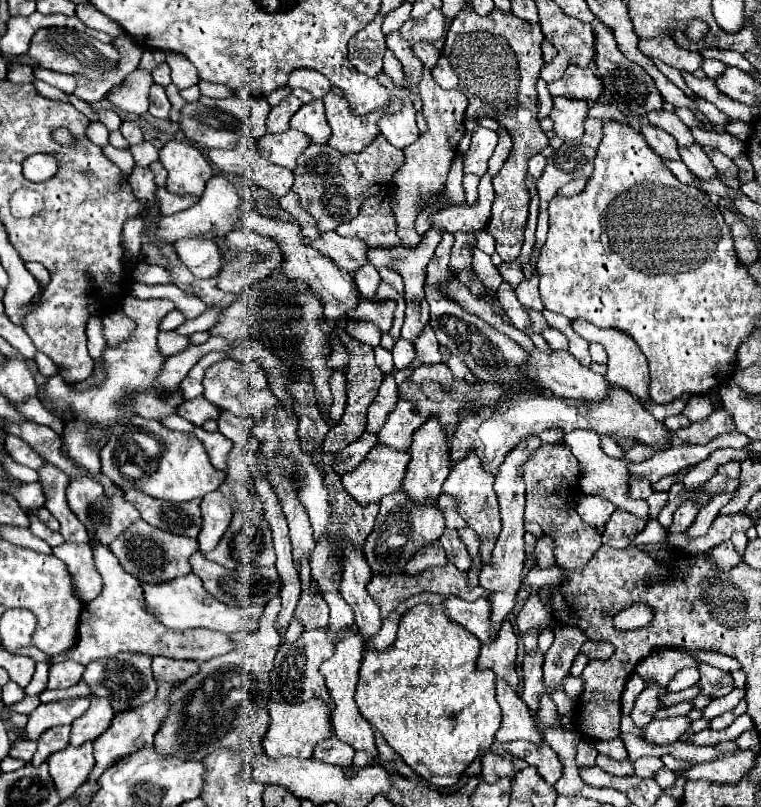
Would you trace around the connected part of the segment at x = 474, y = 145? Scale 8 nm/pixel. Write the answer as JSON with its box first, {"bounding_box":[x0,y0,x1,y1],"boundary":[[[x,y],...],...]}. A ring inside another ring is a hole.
{"bounding_box":[464,128,498,176],"boundary":[[[478,128],[472,134],[470,150],[468,150],[468,156],[464,160],[464,172],[484,176],[488,170],[488,160],[492,156],[496,144],[498,144],[498,134],[494,130]]]}

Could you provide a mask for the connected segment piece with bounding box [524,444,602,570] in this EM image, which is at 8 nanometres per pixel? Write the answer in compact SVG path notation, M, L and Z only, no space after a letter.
M542 444L524 464L524 484L526 484L526 522L536 522L542 526L544 534L556 540L556 560L568 570L584 568L592 554L602 546L600 532L586 524L572 506L576 498L574 488L579 481L578 460L572 458L568 444Z

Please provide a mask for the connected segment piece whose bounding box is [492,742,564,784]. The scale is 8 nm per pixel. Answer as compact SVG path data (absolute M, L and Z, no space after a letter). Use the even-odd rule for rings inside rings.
M494 742L492 750L504 750L504 752L512 752L518 758L524 758L528 764L534 764L540 772L540 776L548 782L548 784L556 784L558 778L564 772L564 766L558 758L558 754L546 744L532 744L532 742L512 742L512 744L498 744Z

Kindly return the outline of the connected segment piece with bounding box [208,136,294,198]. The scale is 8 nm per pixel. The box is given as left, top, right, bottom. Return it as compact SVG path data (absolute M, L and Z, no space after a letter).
M244 136L244 140L240 140L232 150L210 150L208 158L222 172L246 176L278 198L282 198L294 184L294 172L284 166L274 166L266 158L262 158L258 154L256 138L252 136Z

